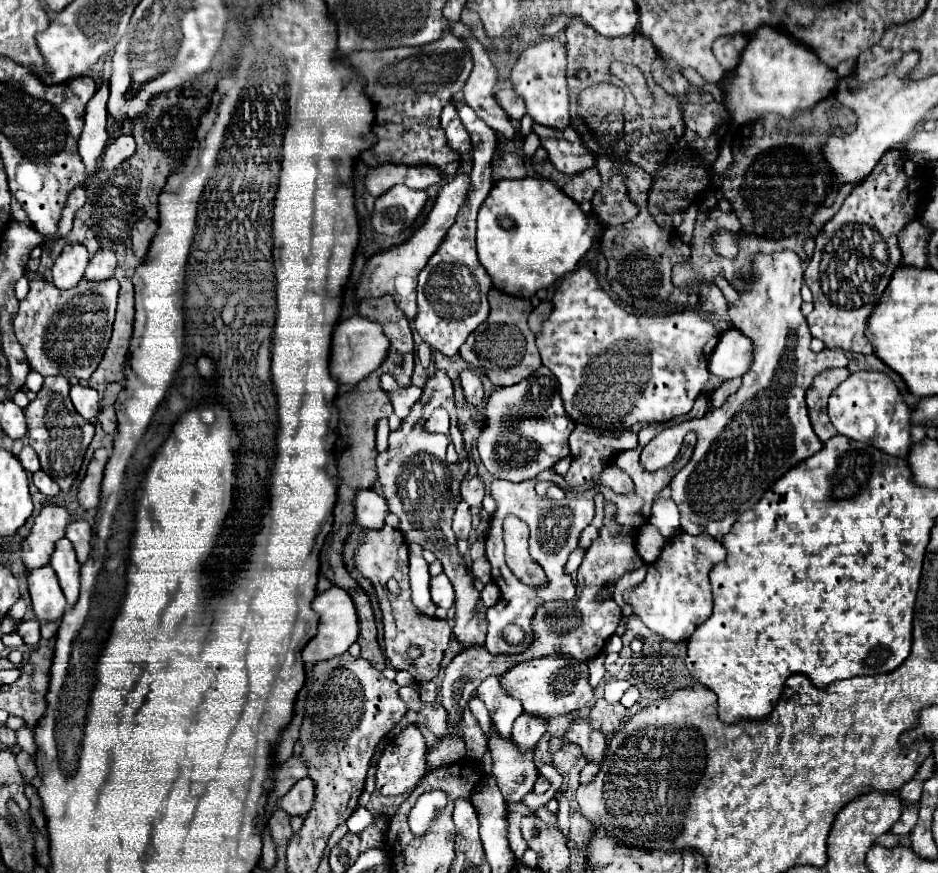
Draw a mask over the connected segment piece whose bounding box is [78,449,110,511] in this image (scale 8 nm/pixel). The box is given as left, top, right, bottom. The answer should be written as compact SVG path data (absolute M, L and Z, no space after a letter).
M96 449L94 457L92 457L92 461L88 465L86 477L80 483L78 505L84 507L86 511L98 507L98 501L100 501L100 483L102 483L102 475L104 475L104 467L106 467L108 455L110 453L106 449Z

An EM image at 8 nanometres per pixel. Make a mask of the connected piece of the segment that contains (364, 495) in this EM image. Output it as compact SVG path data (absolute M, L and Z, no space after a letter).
M360 491L356 499L356 523L366 529L380 529L390 513L388 503L376 491Z

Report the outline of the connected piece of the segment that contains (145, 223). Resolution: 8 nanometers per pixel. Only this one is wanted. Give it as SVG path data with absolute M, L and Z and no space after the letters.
M148 217L140 219L134 225L134 229L132 229L132 251L134 251L134 255L138 259L144 259L144 255L148 251L148 245L150 245L154 233L156 233L156 229L158 229L158 223L152 221L152 219L148 219Z

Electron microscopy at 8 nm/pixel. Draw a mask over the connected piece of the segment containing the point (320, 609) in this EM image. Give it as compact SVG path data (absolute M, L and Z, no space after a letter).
M332 587L328 591L324 591L314 599L312 609L320 615L320 625L318 625L318 635L308 643L308 647L302 653L304 661L306 663L316 663L316 661L332 659L336 655L346 653L348 647L352 643L356 643L356 639L360 635L360 623L356 619L356 607L354 607L348 591L344 591L342 587Z

